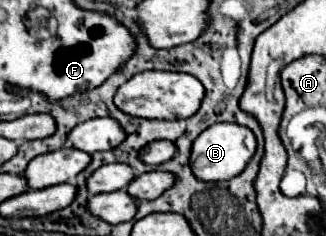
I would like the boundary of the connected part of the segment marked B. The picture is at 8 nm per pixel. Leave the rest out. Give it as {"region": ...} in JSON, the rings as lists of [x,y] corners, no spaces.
{"region":[[[229,122],[213,124],[207,130],[203,130],[191,146],[191,158],[189,158],[191,172],[195,174],[195,178],[203,182],[231,180],[243,172],[243,168],[255,154],[255,148],[257,148],[257,142],[249,128],[239,126],[239,124],[229,124]]]}

